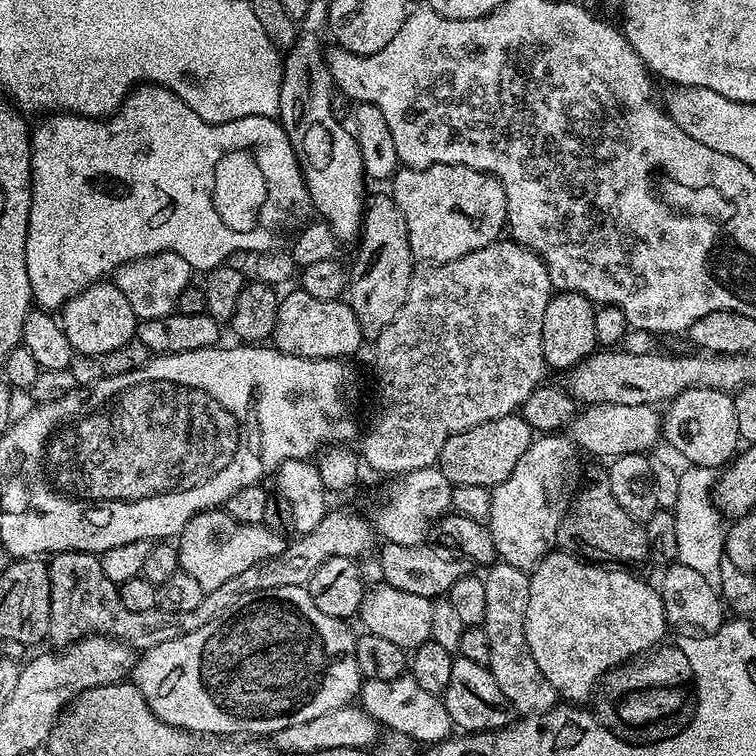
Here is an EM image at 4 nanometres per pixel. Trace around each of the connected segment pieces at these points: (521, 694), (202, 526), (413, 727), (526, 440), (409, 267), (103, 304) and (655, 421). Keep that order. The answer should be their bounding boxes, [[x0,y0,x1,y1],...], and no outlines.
[[482,562,558,716],[175,507,285,592],[359,674,454,746],[438,414,533,490],[346,193,414,342],[58,282,138,358],[566,404,661,458]]

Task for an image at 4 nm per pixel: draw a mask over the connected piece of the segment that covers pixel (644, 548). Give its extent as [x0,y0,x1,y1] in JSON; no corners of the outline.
[556,478,649,566]

